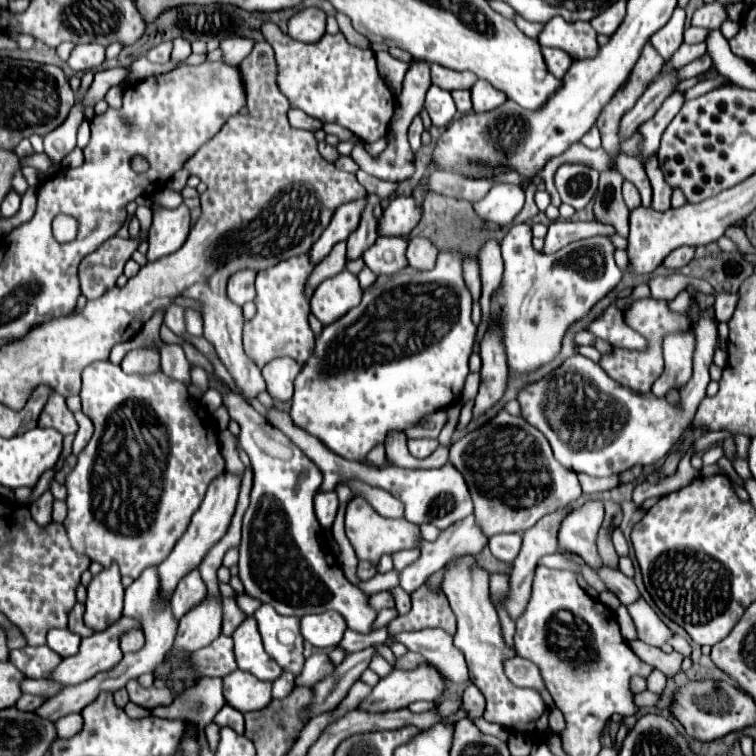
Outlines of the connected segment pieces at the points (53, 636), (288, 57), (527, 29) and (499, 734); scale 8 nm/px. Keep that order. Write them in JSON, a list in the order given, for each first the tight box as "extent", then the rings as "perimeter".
[{"extent":[48,628,80,658],"perimeter":[[[54,628],[48,632],[48,648],[52,648],[62,658],[76,654],[78,646],[80,646],[80,636],[76,636],[68,628]]]},{"extent":[264,22,396,144],"perimeter":[[[272,22],[264,24],[264,36],[276,54],[278,88],[290,100],[292,108],[300,108],[320,122],[340,124],[364,144],[376,142],[388,134],[396,98],[378,74],[376,56],[372,50],[362,50],[348,44],[342,34],[324,34],[314,44],[296,42],[282,34]]]},{"extent":[514,16,542,38],"perimeter":[[[514,16],[514,24],[526,34],[526,36],[530,36],[530,38],[538,38],[538,34],[542,32],[542,24],[540,22],[528,22],[528,20],[524,20],[522,16]]]},{"extent":[474,718,510,742],"perimeter":[[[478,718],[478,720],[474,720],[474,724],[478,726],[478,730],[480,730],[480,732],[484,732],[484,734],[490,734],[490,736],[496,736],[496,738],[500,738],[500,740],[508,742],[508,736],[510,736],[510,730],[508,730],[508,728],[504,728],[504,726],[498,726],[498,724],[492,724],[492,722],[486,722],[484,718]]]}]

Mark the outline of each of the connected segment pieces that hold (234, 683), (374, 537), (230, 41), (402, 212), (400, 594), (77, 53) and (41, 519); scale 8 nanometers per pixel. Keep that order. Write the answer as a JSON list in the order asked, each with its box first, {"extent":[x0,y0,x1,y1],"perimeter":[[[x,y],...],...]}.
[{"extent":[224,670,272,712],"perimeter":[[[236,670],[224,676],[224,698],[240,712],[266,708],[272,702],[272,682],[262,682],[250,672]]]},{"extent":[346,498,420,566],"perimeter":[[[352,498],[346,508],[346,536],[358,556],[358,560],[370,560],[374,566],[382,554],[392,554],[404,548],[420,548],[420,528],[406,518],[382,518],[364,498]]]},{"extent":[220,38,254,66],"perimeter":[[[226,38],[226,40],[222,40],[220,50],[222,50],[224,64],[238,66],[240,60],[244,60],[250,54],[252,46],[254,46],[254,42],[248,38]]]},{"extent":[380,196,422,236],"perimeter":[[[414,196],[394,198],[380,220],[380,236],[400,236],[410,234],[422,220],[422,208],[416,204]]]},{"extent":[390,586,411,612],"perimeter":[[[396,586],[395,588],[390,589],[390,592],[392,593],[392,598],[395,600],[395,607],[398,612],[408,612],[411,608],[410,594],[402,590],[400,586]]]},{"extent":[68,44,106,70],"perimeter":[[[80,44],[74,48],[72,56],[68,58],[68,64],[72,70],[90,70],[98,64],[102,64],[106,58],[106,48],[100,44]]]},{"extent":[30,492,54,526],"perimeter":[[[44,492],[32,506],[30,506],[30,514],[32,514],[32,518],[34,518],[34,522],[38,524],[38,526],[48,526],[50,524],[50,512],[52,512],[52,502],[54,502],[54,498],[52,498],[52,494],[50,492]]]}]

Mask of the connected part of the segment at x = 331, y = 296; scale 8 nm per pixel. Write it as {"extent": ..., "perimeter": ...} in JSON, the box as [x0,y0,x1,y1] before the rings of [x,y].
{"extent":[310,268,362,324],"perimeter":[[[344,268],[336,276],[326,278],[316,288],[310,300],[312,314],[322,324],[330,324],[332,320],[344,316],[350,308],[360,304],[360,296],[362,296],[362,288],[358,284],[358,278]]]}

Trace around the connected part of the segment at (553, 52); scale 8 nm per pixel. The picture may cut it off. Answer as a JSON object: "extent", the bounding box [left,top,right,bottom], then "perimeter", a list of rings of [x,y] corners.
{"extent":[542,48,572,78],"perimeter":[[[542,48],[542,54],[544,54],[544,60],[546,60],[548,70],[556,78],[562,78],[568,72],[568,68],[572,64],[572,58],[564,50],[558,50],[558,48]]]}

